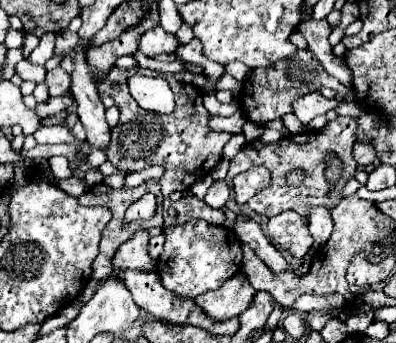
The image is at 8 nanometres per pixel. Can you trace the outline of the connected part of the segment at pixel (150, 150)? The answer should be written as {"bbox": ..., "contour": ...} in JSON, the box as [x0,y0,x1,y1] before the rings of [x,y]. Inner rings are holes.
{"bbox":[106,67,232,191],"contour":[[[118,67],[106,75],[108,93],[116,101],[116,107],[120,109],[120,123],[116,129],[112,129],[112,139],[110,145],[106,147],[108,159],[118,169],[126,169],[126,171],[132,171],[132,159],[144,159],[146,165],[164,167],[160,187],[170,187],[172,191],[190,189],[190,185],[206,177],[216,167],[216,163],[222,159],[224,145],[232,139],[232,133],[218,133],[210,129],[208,125],[210,113],[202,103],[202,89],[188,83],[180,83],[172,75],[166,75],[176,97],[176,109],[170,115],[162,115],[156,111],[144,111],[134,101],[134,97],[128,91],[128,83],[126,83],[128,77],[130,77],[130,69],[118,69]],[[112,83],[118,83],[120,91],[112,91],[110,89]],[[188,89],[194,89],[194,99]]]}

